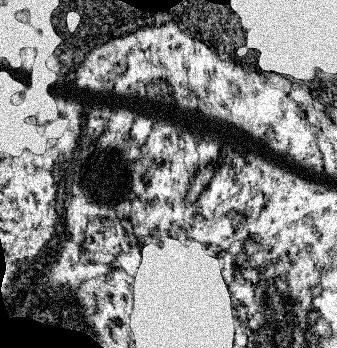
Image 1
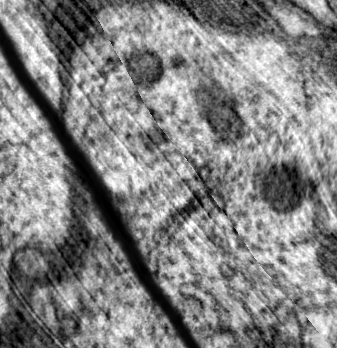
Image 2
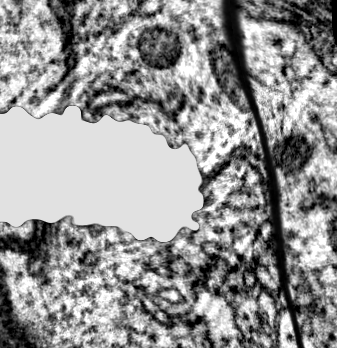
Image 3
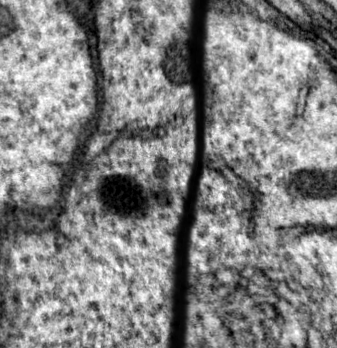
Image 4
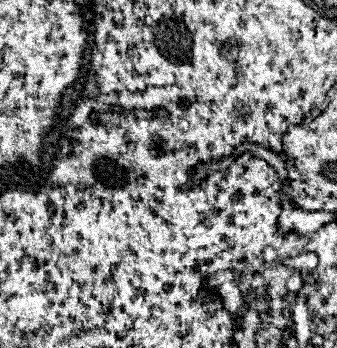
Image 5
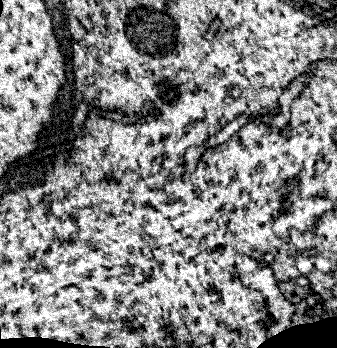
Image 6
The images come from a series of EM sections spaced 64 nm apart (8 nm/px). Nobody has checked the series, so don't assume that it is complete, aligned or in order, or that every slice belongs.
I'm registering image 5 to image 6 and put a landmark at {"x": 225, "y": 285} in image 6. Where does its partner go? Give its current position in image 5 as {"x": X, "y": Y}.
{"x": 209, "y": 295}

